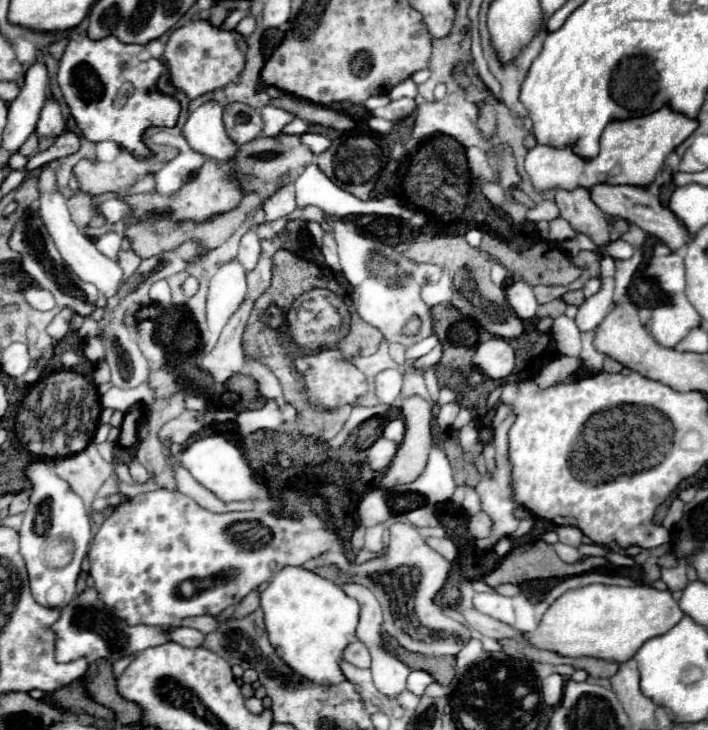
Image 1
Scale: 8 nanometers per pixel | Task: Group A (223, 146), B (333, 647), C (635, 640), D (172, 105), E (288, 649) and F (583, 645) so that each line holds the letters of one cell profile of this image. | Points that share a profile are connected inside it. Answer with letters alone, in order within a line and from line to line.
A
B E
C F
D

